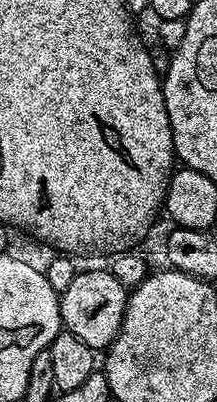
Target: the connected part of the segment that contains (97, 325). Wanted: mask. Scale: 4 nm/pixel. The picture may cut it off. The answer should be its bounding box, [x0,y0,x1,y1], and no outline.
[58,268,128,350]

